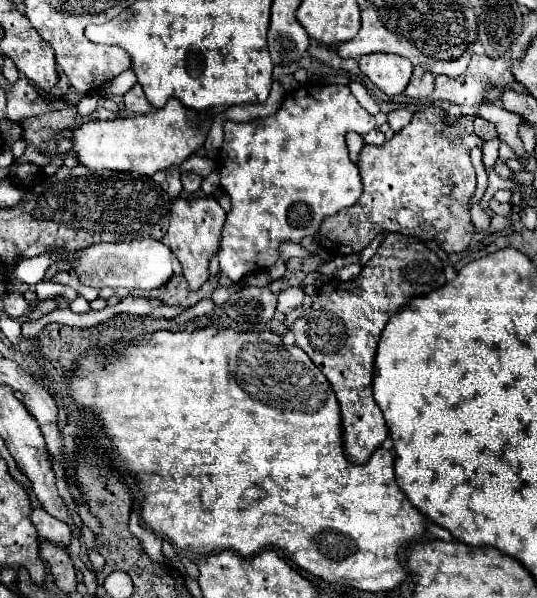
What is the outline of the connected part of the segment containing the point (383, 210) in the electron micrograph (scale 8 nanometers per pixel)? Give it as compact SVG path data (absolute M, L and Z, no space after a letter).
M419 110L413 120L397 132L383 146L365 146L359 154L359 174L363 182L363 194L355 206L325 218L319 230L319 244L333 256L361 252L379 232L399 232L423 240L437 240L445 252L463 252L473 236L469 198L475 190L475 168L471 164L471 148L479 144L479 136L473 132L473 116L461 116L455 126L445 124L443 110Z

